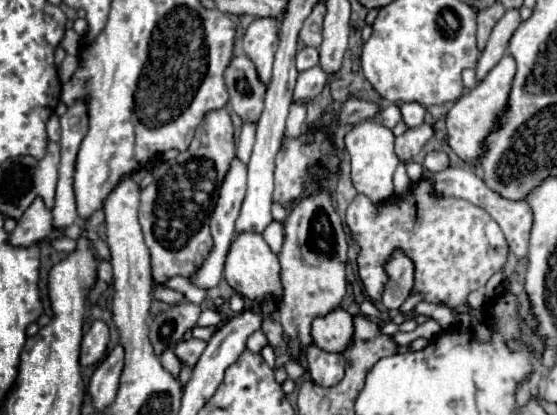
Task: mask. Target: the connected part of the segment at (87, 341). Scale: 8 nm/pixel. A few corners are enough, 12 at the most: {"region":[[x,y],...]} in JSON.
{"region":[[92,322],[82,338],[80,364],[90,366],[104,358],[108,326]]}

